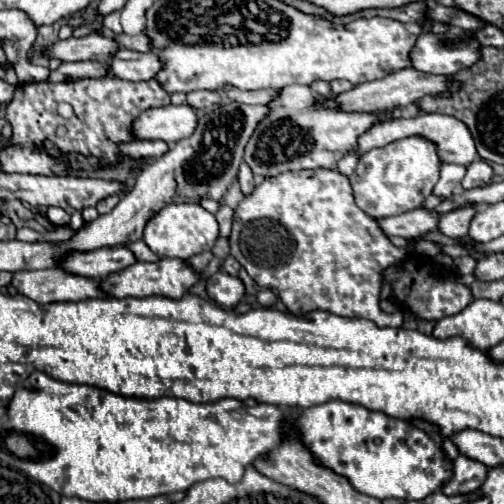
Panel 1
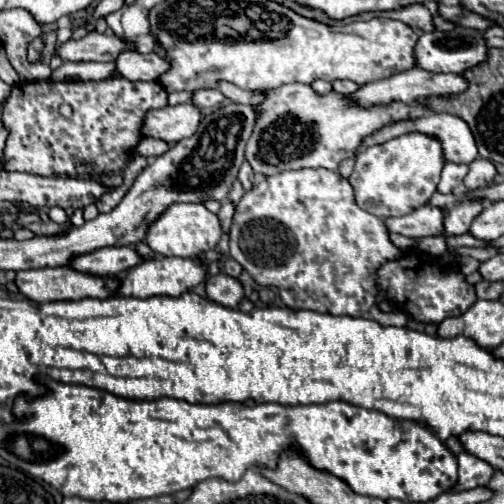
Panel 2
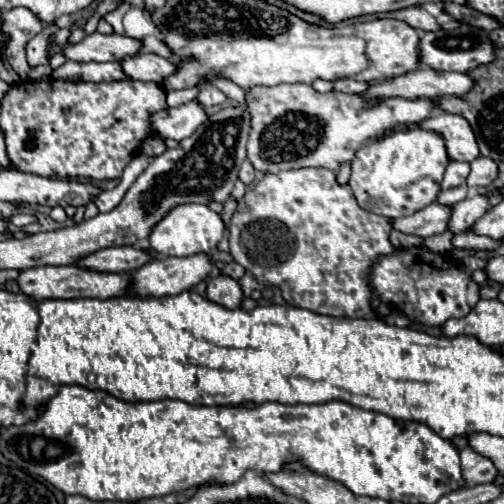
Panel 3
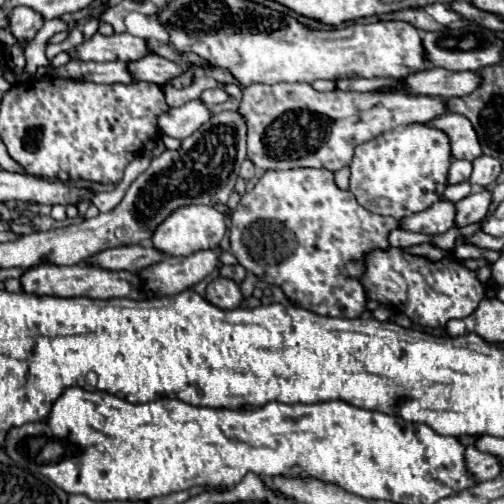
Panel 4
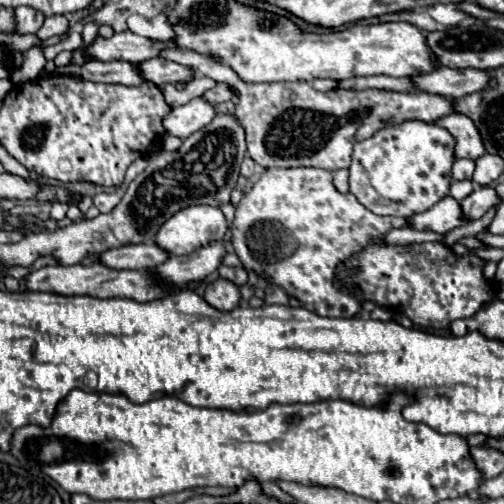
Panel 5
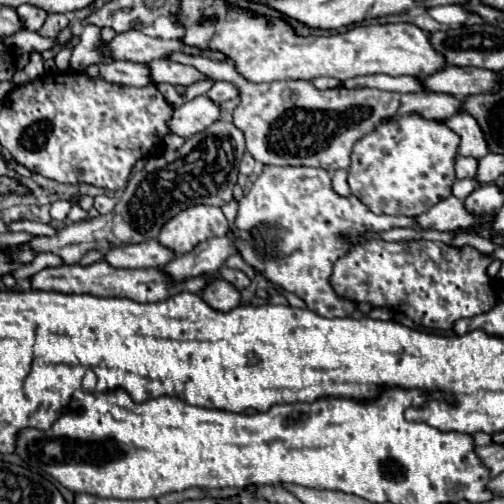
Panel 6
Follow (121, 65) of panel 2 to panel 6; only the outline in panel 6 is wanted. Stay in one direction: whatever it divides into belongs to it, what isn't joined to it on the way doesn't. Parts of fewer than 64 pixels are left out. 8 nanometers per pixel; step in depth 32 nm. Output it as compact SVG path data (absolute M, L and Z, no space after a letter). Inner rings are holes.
M152 60L152 64L146 64L150 70L150 78L156 84L168 82L172 86L190 86L202 78L206 78L204 74L200 74L196 68L192 66L184 66L178 62L170 62L170 60Z

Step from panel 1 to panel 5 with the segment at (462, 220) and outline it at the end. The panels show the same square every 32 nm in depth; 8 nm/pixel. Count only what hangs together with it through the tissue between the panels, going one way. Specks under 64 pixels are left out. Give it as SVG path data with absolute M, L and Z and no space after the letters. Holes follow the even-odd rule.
M482 186L478 190L474 190L470 196L466 196L460 202L460 210L462 210L462 218L464 220L478 220L482 218L492 206L496 206L500 200L494 192L494 188L490 186Z

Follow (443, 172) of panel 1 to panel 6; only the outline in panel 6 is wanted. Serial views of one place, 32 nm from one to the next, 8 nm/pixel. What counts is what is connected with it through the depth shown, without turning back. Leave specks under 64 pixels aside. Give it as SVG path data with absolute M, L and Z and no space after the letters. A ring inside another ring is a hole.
M464 156L456 158L454 170L456 170L456 178L458 180L462 180L462 178L474 178L476 168L478 168L478 162L474 158L464 158Z

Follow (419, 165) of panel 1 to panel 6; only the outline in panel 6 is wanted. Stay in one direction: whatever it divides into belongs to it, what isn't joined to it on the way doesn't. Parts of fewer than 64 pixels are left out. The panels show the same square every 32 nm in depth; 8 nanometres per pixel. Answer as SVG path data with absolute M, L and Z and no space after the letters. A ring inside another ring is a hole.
M416 114L384 122L376 132L354 144L348 184L352 194L372 212L392 216L418 216L450 196L454 184L454 162L458 136L436 120L424 120Z

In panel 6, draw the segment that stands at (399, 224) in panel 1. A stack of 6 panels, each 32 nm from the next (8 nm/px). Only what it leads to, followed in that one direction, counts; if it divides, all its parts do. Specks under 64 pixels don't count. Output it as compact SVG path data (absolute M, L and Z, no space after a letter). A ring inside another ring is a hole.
M448 196L440 200L440 204L434 204L428 212L416 216L418 228L432 228L438 232L454 232L458 228L468 228L478 218L466 212L462 200Z

